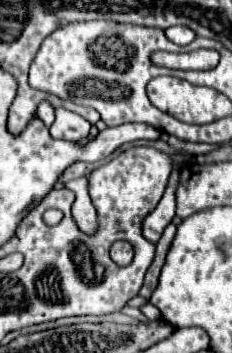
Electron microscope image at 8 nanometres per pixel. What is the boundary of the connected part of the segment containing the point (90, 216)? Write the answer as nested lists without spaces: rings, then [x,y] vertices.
[[[80,177],[80,179],[74,179],[74,181],[68,181],[64,185],[66,189],[74,191],[76,195],[76,201],[72,206],[72,216],[76,221],[79,229],[92,235],[96,232],[98,227],[96,209],[90,201],[88,193],[88,183],[86,183],[86,177]]]

